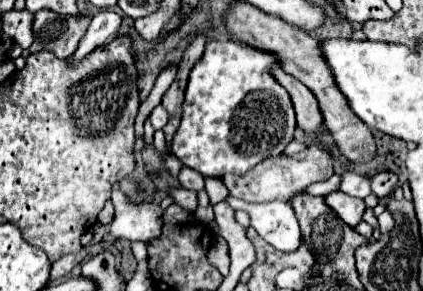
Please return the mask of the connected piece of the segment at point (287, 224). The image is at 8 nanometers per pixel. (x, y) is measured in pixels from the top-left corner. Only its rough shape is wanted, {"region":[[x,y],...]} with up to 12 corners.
{"region":[[226,202],[250,216],[250,226],[276,250],[300,246],[290,202]]}

